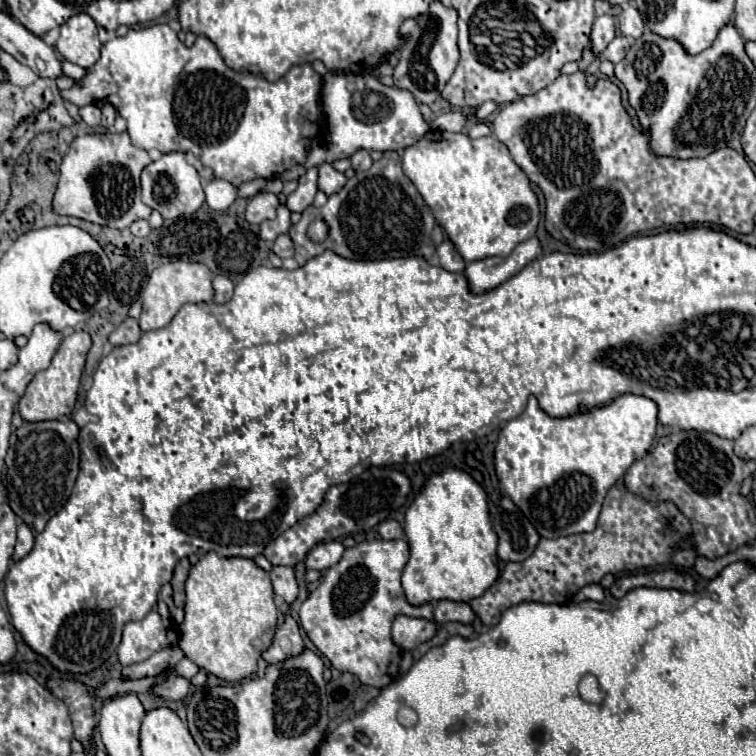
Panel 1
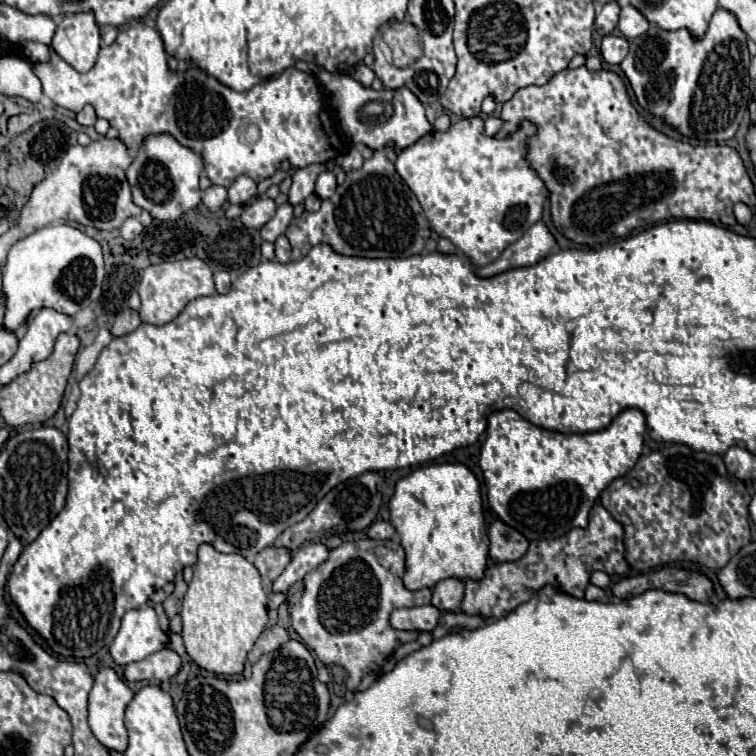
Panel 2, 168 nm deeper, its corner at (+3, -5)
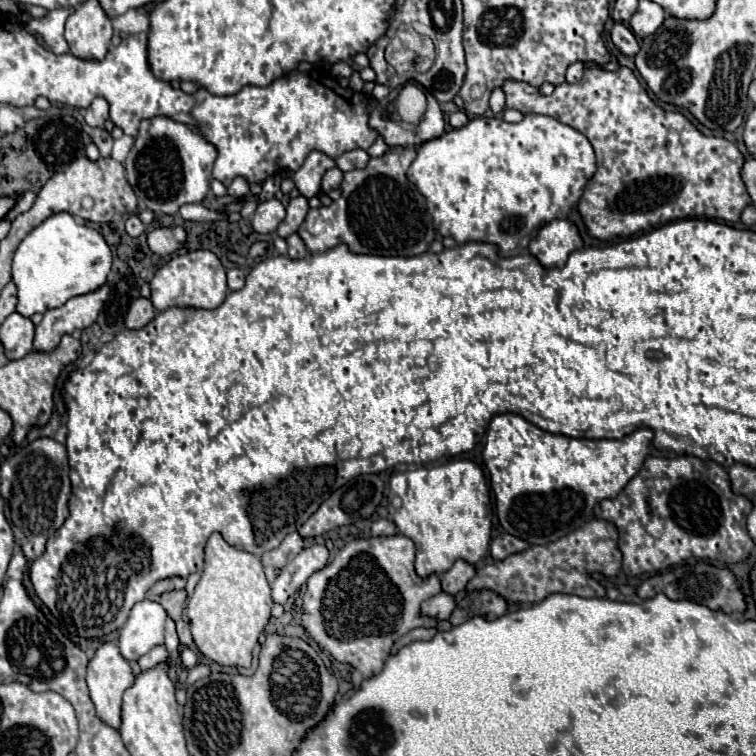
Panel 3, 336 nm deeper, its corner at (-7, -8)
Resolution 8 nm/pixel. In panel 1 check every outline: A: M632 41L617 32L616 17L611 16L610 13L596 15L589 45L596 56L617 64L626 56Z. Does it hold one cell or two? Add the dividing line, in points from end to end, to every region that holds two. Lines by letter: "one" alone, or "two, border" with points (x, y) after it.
A: two, border (617, 32), (602, 50), (600, 57)

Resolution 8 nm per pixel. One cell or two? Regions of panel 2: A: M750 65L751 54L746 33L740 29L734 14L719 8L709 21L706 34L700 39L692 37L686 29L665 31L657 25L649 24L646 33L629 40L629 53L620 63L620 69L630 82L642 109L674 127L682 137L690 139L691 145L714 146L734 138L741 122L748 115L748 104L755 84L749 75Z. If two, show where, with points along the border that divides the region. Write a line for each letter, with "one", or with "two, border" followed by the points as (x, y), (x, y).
A: one

